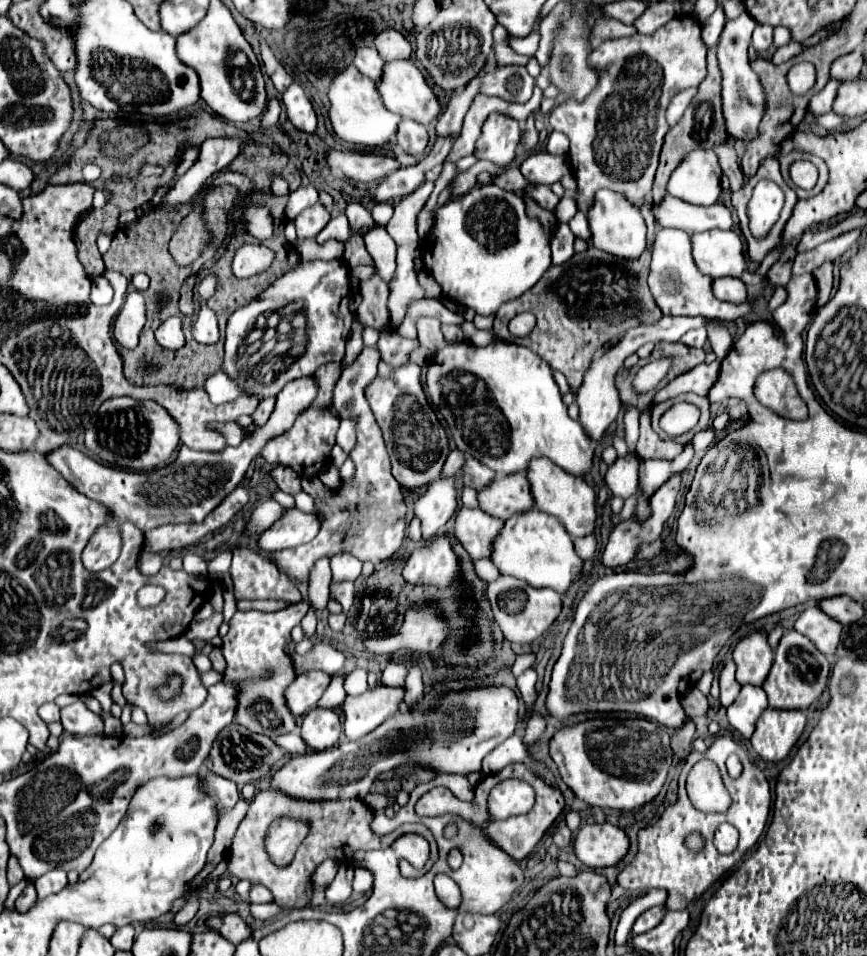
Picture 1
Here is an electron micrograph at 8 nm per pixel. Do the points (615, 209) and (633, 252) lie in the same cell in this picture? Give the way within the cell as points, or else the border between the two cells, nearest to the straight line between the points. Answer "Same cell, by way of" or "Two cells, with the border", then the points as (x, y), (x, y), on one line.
Same cell, by way of (635, 237)

